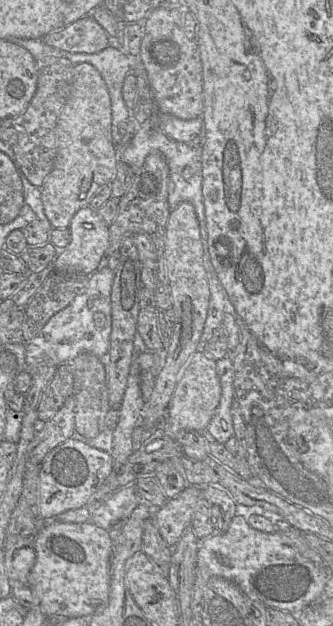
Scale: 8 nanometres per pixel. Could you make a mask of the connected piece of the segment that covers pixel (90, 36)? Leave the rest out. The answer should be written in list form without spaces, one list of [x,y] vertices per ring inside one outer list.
[[[84,16],[75,22],[42,38],[49,46],[73,53],[93,54],[111,44],[106,31],[91,16]]]

